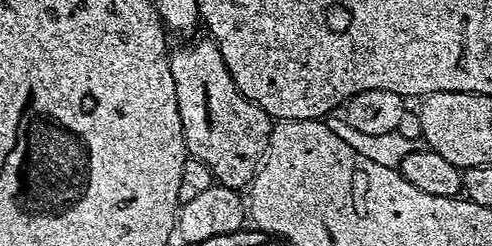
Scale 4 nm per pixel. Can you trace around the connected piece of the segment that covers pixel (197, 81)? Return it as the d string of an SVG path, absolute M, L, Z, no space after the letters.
M201 37L190 40L195 42L187 46L170 50L172 80L176 84L176 104L180 108L186 152L189 157L208 164L217 185L242 192L258 175L258 168L266 156L272 119L236 88L214 39Z

